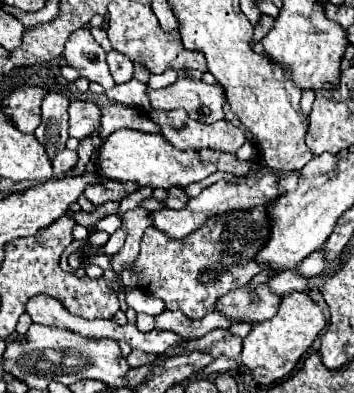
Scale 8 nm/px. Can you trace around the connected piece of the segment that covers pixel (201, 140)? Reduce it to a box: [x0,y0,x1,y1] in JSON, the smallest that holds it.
[149,109,245,154]

